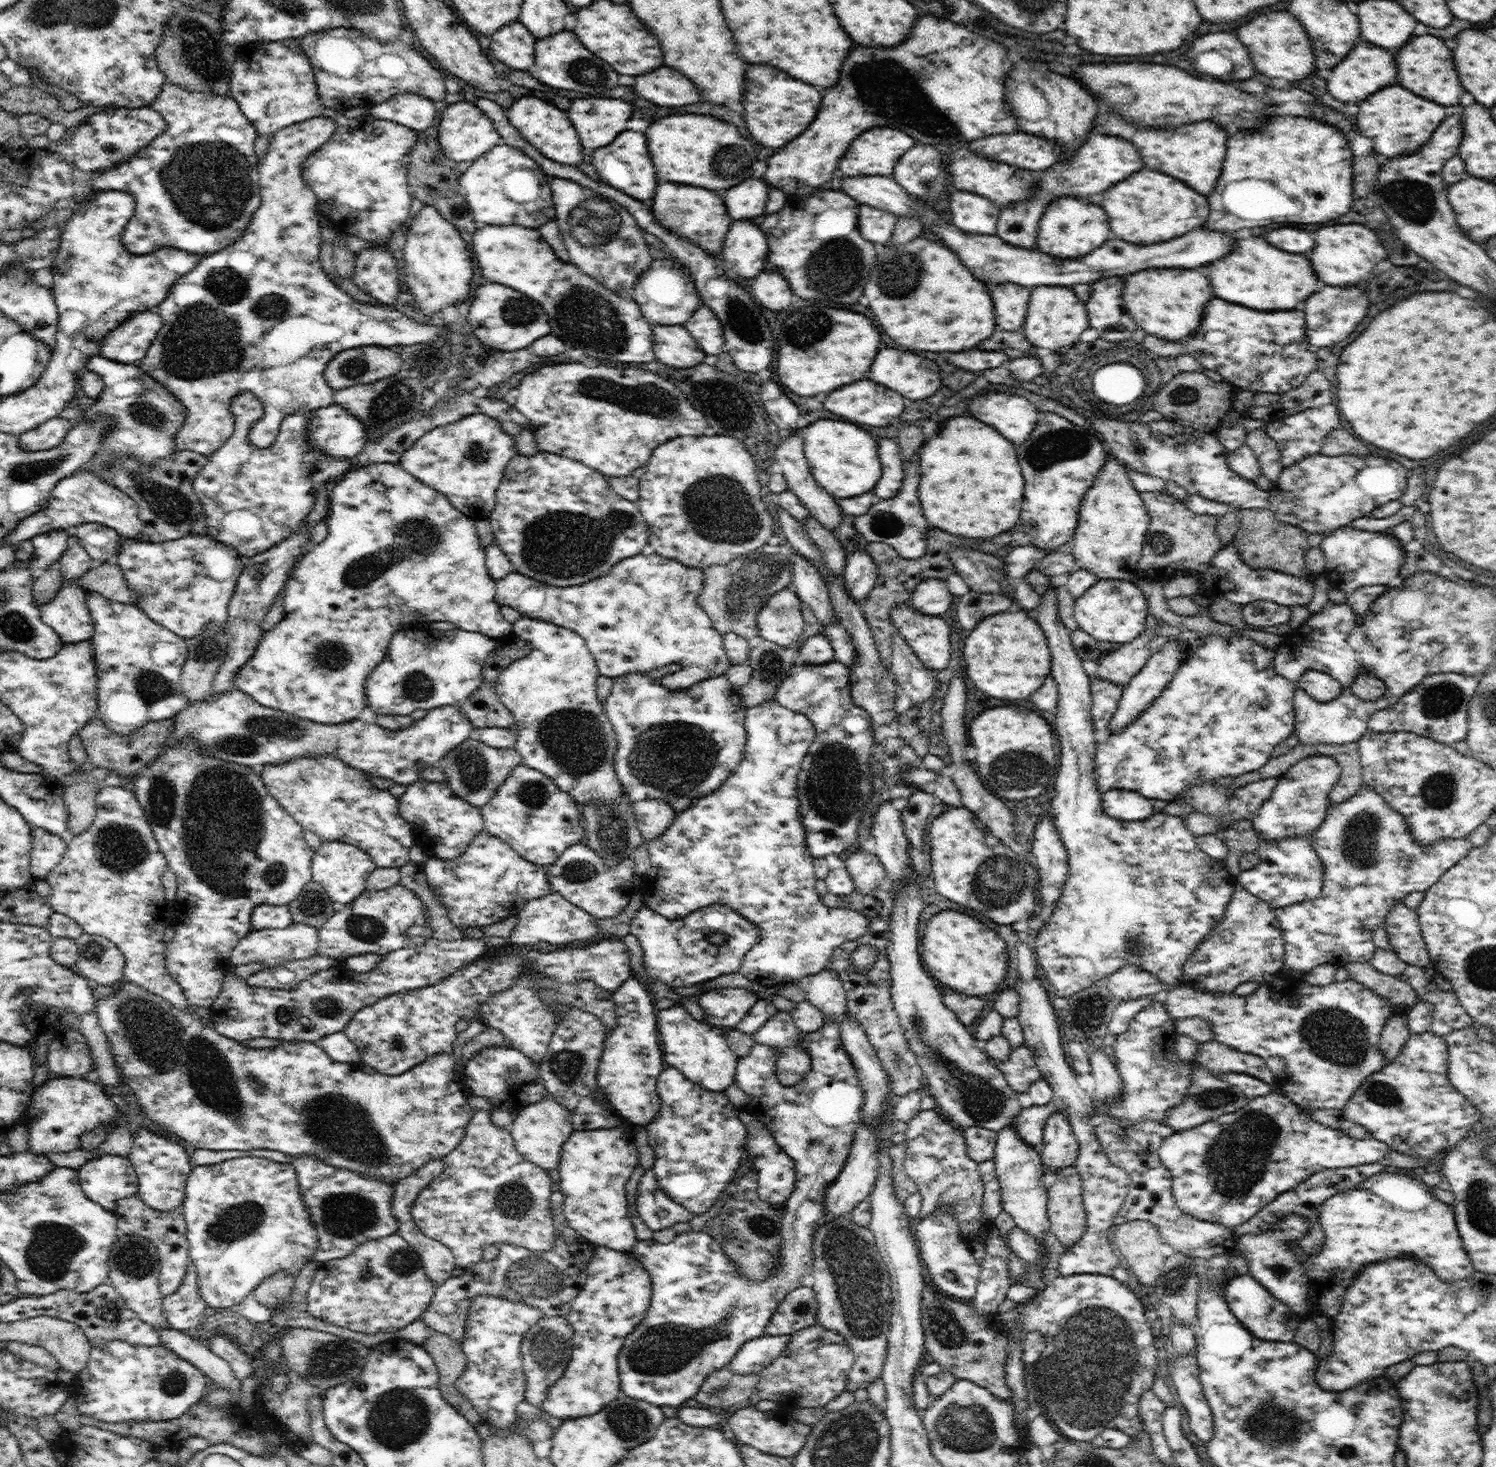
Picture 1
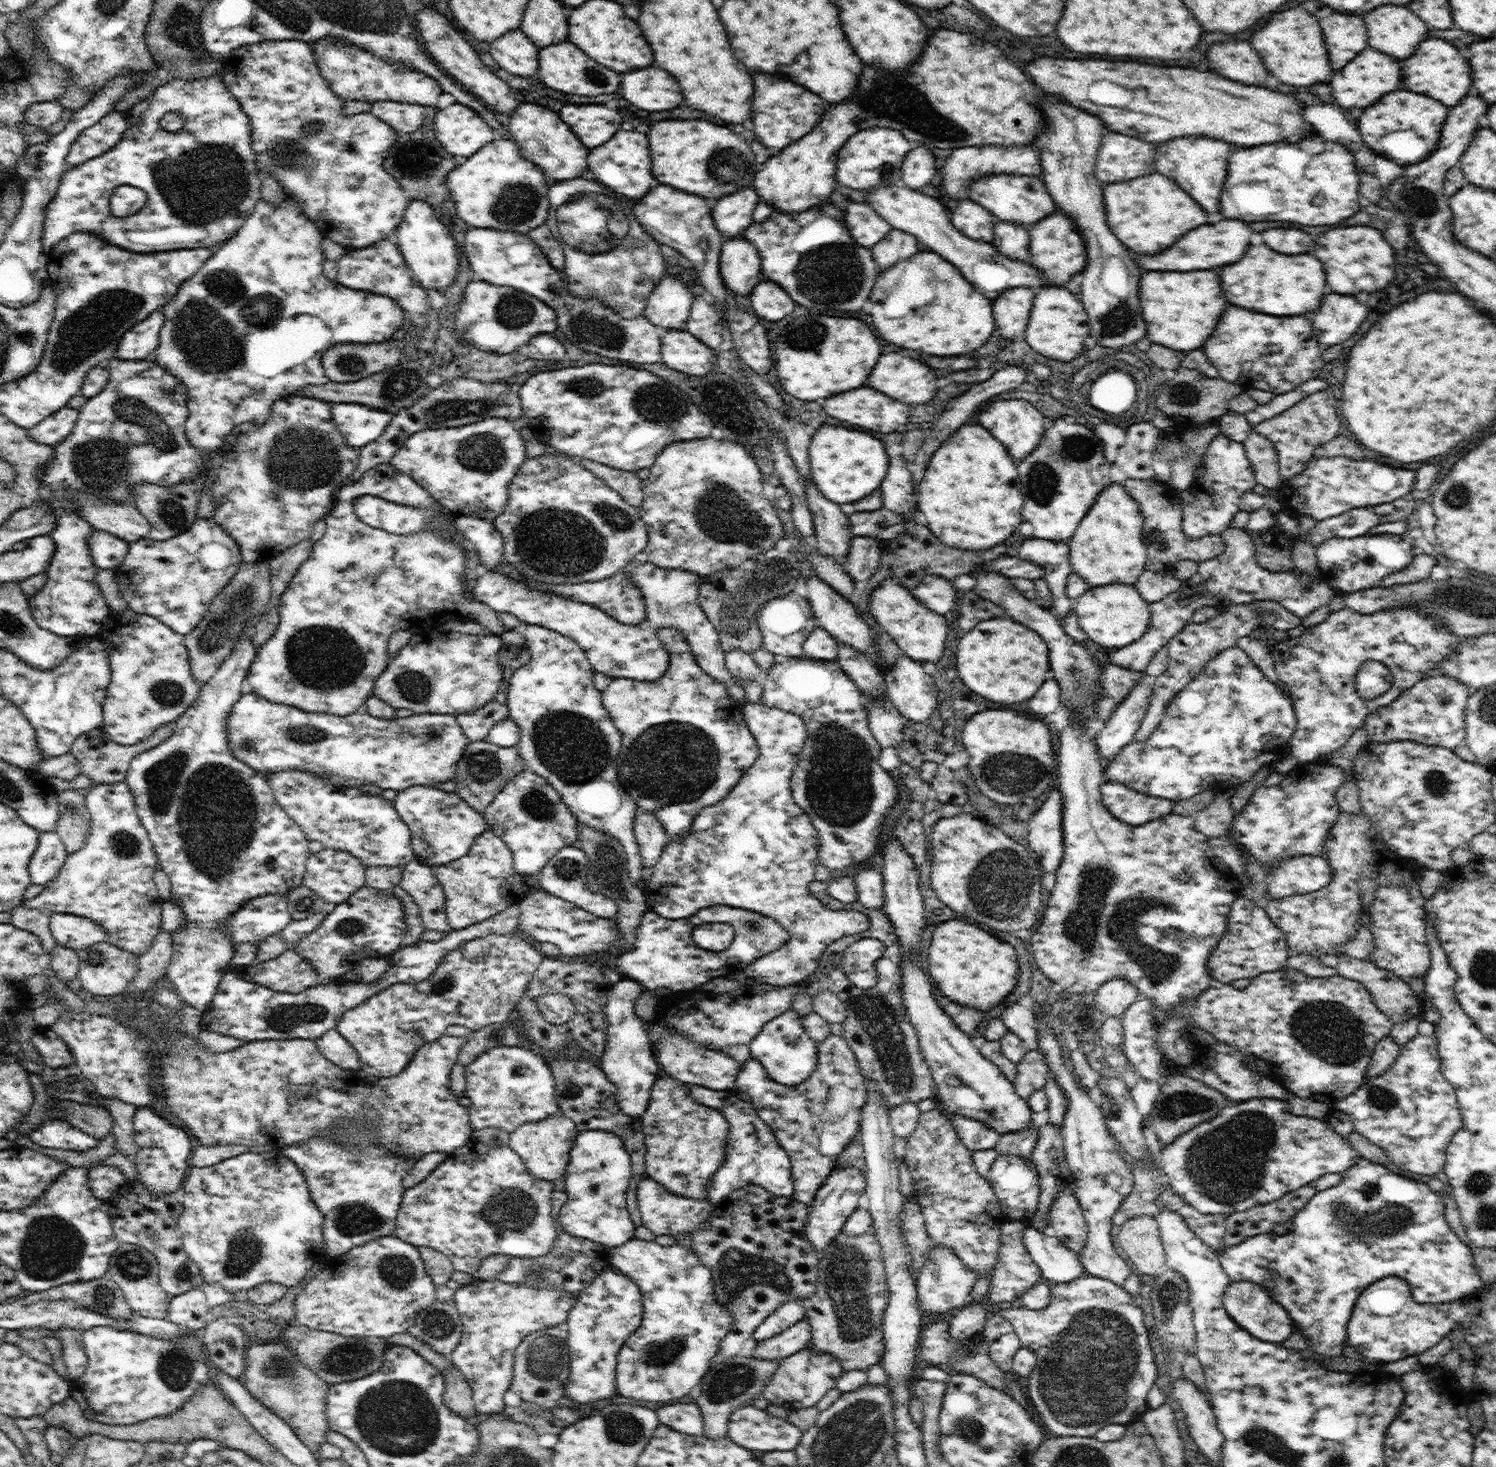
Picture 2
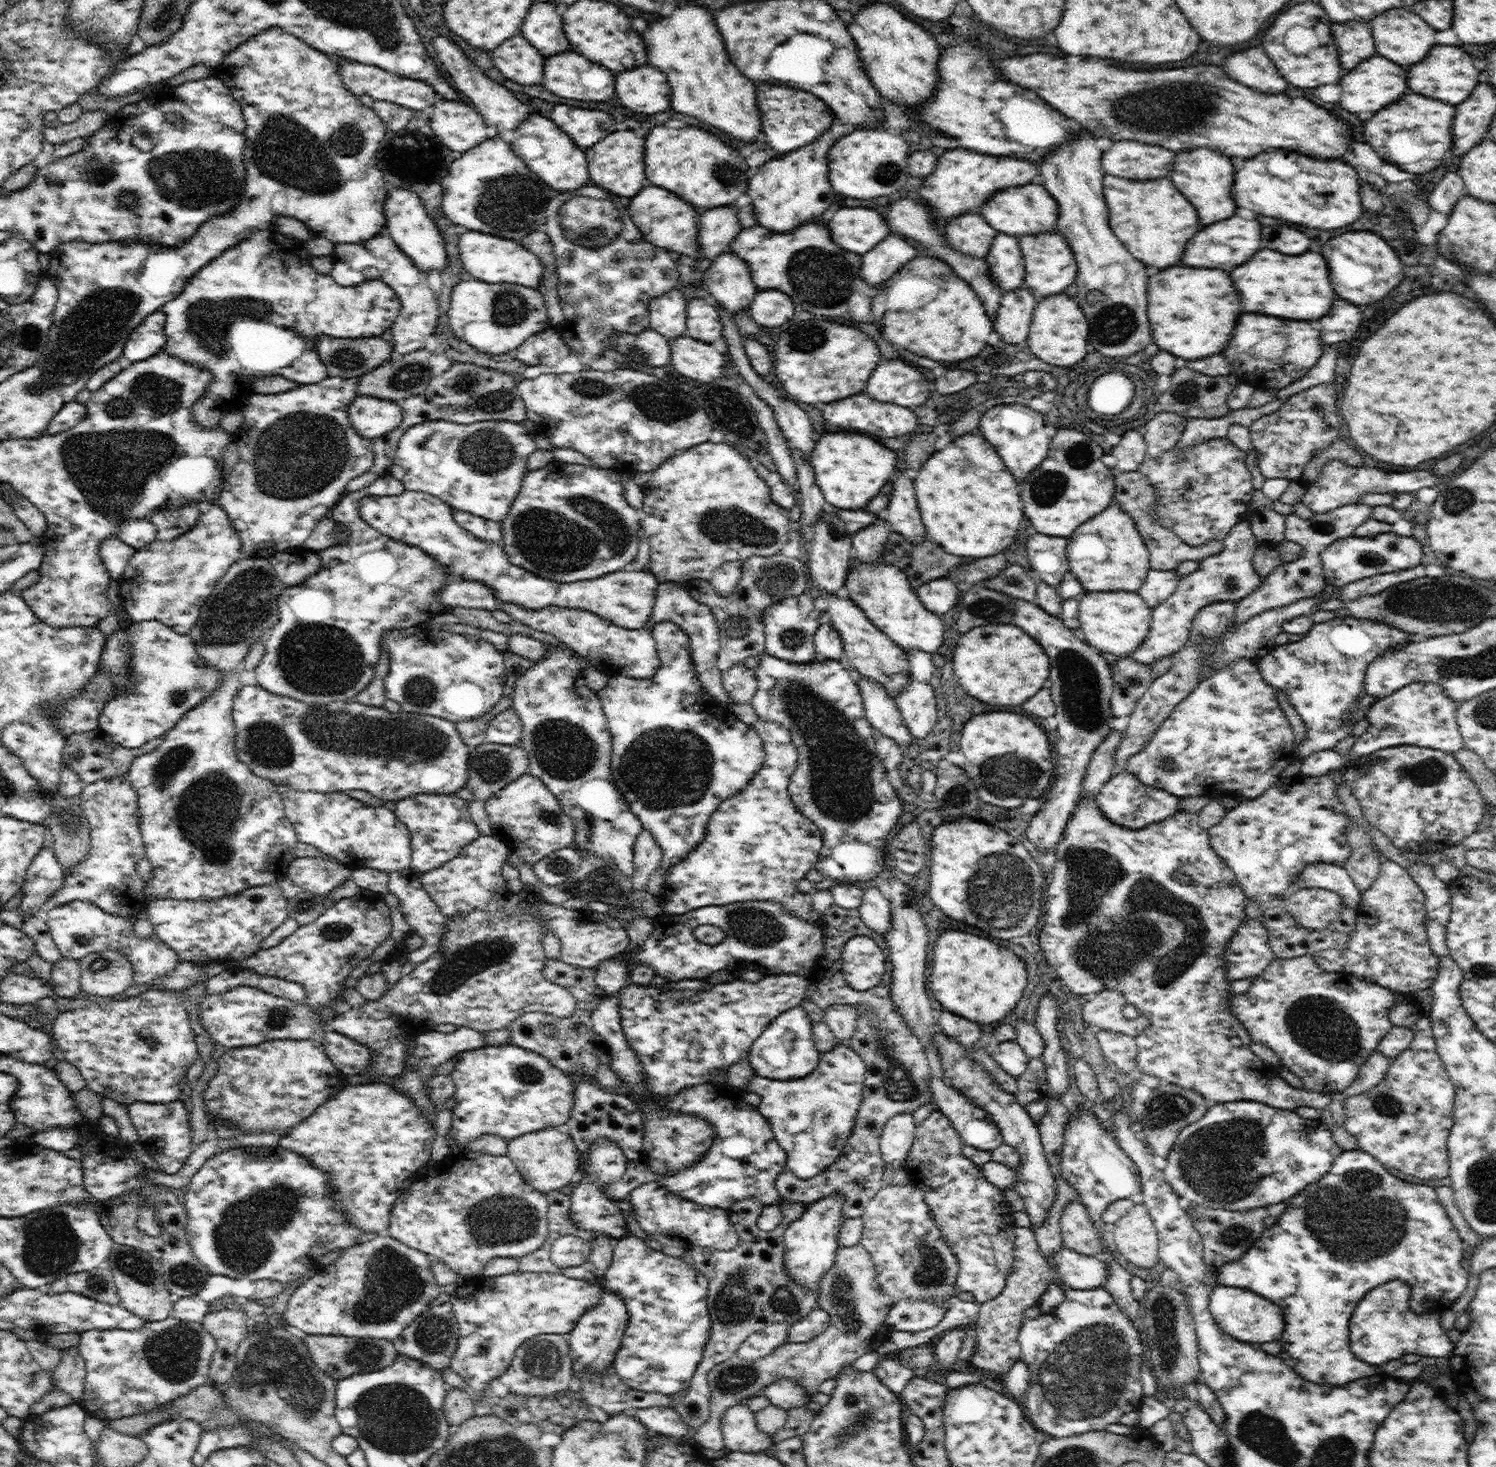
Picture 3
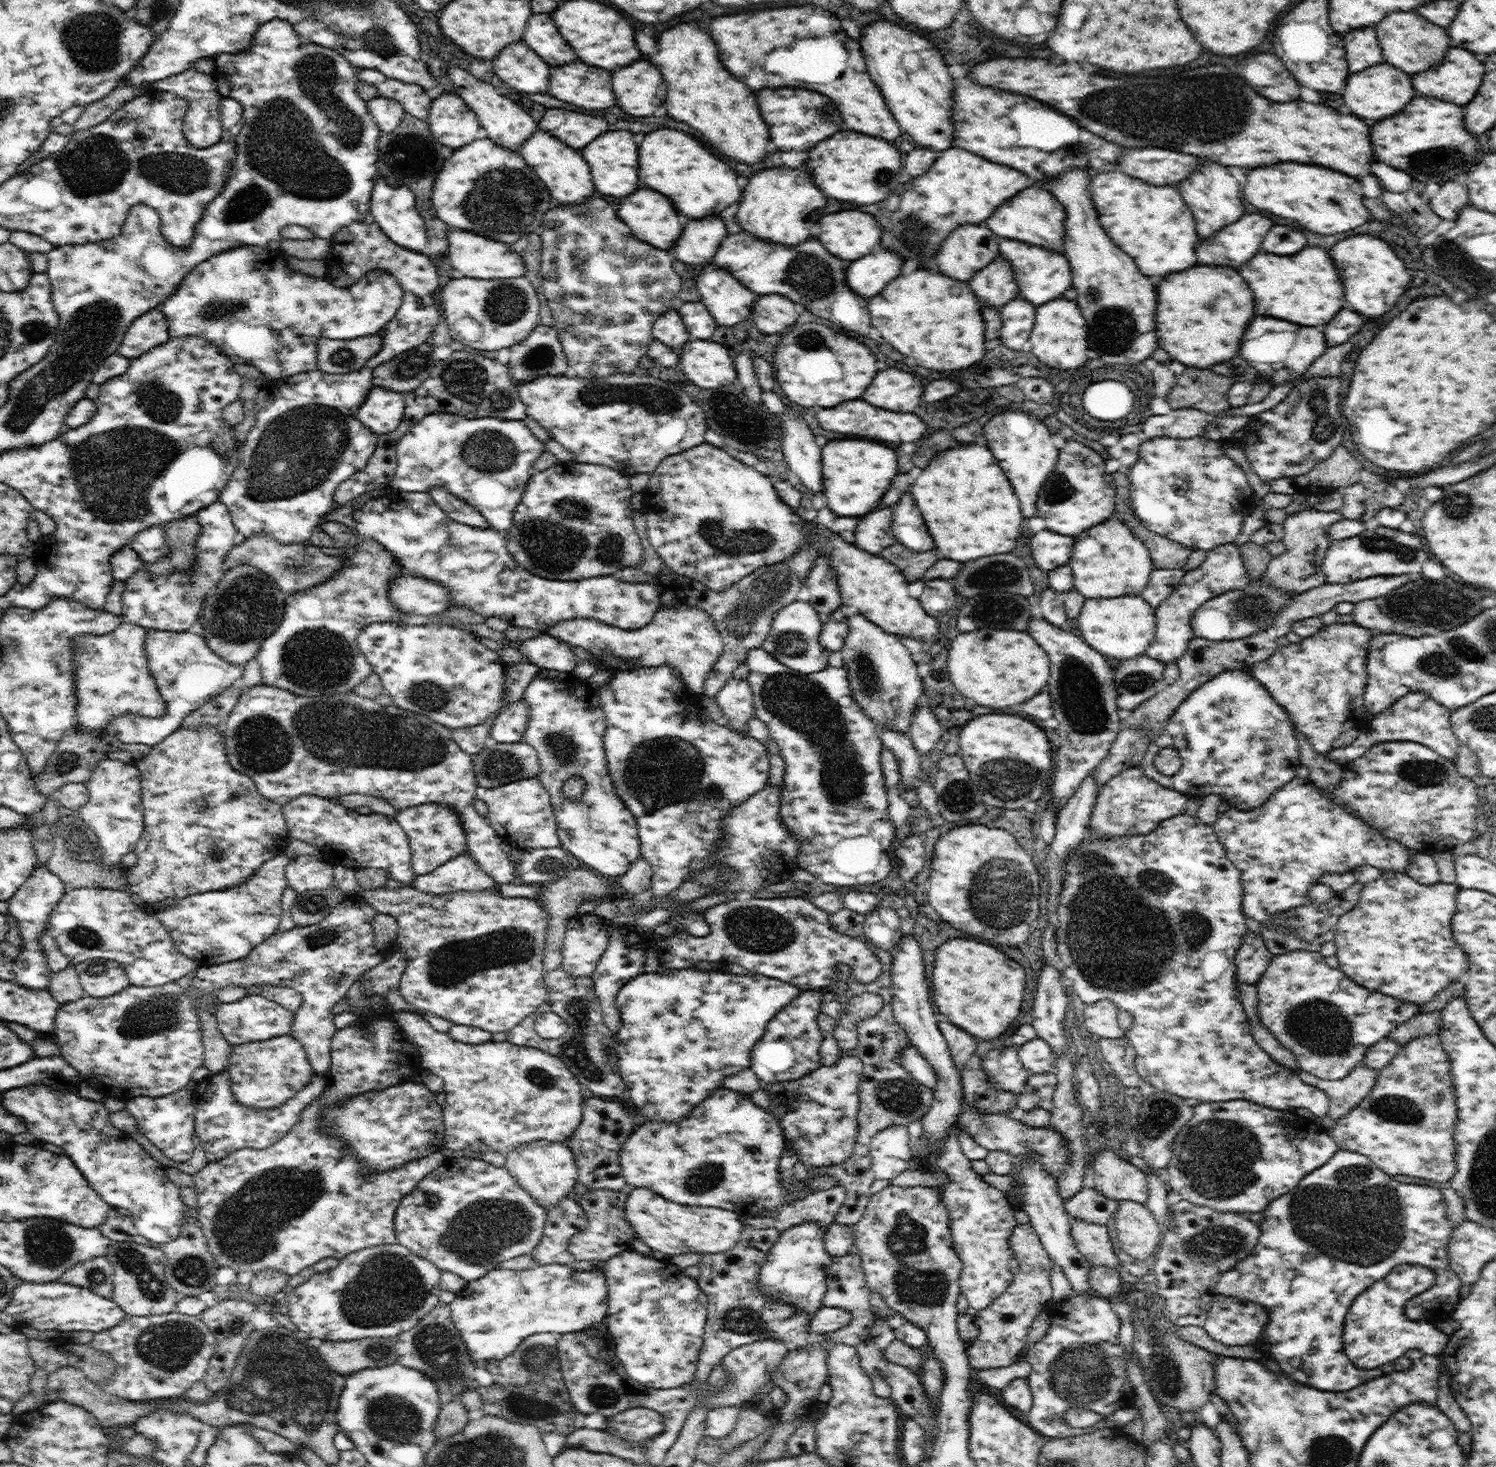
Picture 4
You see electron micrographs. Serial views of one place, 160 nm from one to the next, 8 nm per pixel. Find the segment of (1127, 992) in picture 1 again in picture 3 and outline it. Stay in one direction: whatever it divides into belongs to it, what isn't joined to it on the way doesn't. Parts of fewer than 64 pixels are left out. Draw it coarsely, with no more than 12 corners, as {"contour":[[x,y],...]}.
{"contour":[[1102,989],[1083,1002],[1082,1020],[1096,1031],[1135,1037],[1145,1015],[1126,1019],[1119,990]]}

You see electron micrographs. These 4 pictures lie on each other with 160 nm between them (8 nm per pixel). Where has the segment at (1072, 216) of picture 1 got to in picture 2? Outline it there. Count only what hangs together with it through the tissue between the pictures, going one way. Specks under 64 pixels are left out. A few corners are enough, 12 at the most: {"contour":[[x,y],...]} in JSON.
{"contour":[[1067,214],[1029,229],[1030,262],[1046,286],[1084,268],[1086,246]]}

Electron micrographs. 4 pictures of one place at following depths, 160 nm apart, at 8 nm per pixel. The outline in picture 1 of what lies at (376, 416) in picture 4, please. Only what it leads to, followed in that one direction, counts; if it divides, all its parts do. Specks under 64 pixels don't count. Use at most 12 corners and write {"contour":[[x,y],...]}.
{"contour":[[339,404],[314,411],[310,443],[336,461],[353,462],[364,422]]}

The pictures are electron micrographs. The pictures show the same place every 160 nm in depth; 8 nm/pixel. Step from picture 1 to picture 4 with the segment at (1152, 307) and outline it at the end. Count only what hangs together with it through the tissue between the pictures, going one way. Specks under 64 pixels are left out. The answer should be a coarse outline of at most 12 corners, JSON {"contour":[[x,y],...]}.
{"contour":[[1232,268],[1158,282],[1158,344],[1188,368],[1240,350],[1254,300]]}

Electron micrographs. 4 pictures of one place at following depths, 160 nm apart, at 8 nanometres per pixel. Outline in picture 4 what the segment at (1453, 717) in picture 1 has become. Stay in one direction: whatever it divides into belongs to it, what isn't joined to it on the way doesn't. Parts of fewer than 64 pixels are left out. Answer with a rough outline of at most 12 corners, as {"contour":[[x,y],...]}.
{"contour":[[1421,692],[1397,698],[1352,744],[1344,765],[1382,742],[1410,741],[1454,762],[1458,737],[1445,706]]}

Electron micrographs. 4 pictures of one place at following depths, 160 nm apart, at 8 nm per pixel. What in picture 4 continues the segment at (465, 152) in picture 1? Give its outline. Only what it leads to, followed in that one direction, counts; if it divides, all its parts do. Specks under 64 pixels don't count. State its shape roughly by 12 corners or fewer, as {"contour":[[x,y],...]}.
{"contour":[[454,90],[432,101],[426,121],[450,148],[474,141],[476,114]]}

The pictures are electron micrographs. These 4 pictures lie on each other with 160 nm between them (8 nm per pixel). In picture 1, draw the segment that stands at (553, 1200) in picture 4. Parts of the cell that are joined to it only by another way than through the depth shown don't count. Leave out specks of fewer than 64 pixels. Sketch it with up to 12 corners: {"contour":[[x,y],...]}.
{"contour":[[548,1094],[520,1106],[508,1129],[518,1154],[557,1168],[574,1132],[570,1111]]}

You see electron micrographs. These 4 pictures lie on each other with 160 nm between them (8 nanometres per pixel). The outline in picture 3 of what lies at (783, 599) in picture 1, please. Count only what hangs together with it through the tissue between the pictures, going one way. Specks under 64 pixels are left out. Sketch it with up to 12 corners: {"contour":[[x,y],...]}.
{"contour":[[809,592],[763,612],[765,649],[800,664],[818,660],[819,611]]}

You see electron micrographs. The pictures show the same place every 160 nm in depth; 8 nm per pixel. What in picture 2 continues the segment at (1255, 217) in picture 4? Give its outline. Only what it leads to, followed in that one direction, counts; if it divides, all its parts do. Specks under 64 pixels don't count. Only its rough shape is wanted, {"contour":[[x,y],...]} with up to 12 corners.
{"contour":[[1242,220],[1204,224],[1156,256],[1146,270],[1220,270],[1238,262],[1252,228]]}

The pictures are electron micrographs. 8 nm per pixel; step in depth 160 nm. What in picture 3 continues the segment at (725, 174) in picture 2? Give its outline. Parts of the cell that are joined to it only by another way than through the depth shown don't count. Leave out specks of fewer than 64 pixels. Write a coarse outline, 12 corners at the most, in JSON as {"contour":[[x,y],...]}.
{"contour":[[656,126],[646,176],[696,208],[748,192],[746,162],[714,134]]}

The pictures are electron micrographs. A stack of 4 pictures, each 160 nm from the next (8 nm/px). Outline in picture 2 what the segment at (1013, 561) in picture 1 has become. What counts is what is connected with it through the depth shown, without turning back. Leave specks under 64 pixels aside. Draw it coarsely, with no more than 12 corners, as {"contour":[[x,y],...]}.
{"contour":[[1032,536],[1017,556],[1044,569],[1052,610],[1070,614],[1070,542]]}

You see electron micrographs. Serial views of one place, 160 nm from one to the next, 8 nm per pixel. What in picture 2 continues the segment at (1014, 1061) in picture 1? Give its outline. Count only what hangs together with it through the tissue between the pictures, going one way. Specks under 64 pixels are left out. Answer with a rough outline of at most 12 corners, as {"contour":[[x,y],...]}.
{"contour":[[1040,1049],[1019,1062],[1012,1084],[1028,1100],[1044,1088],[1050,1070]]}

